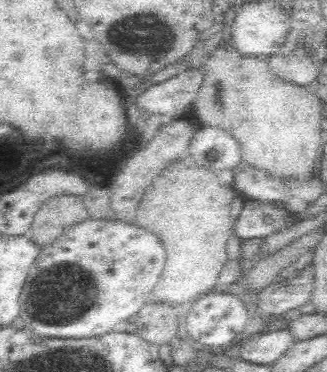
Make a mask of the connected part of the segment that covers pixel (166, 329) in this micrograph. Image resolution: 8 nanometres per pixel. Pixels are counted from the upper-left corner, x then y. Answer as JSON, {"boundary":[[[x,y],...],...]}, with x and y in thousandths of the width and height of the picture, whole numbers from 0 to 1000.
{"boundary":[[[450,817],[425,844],[419,844],[416,903],[486,935],[495,927],[517,927],[535,909],[535,882],[541,882],[541,839],[517,820],[468,823]]]}

